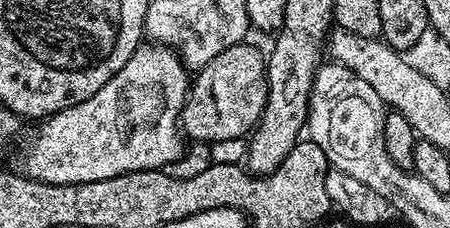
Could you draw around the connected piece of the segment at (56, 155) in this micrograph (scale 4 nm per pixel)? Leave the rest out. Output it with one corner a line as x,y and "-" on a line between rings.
153,41
143,42
128,57
128,61
88,101
57,111
41,120
38,132
26,143
22,151
21,174
29,179
52,185
76,185
108,181
133,171
157,171
169,168
184,152
180,134
182,106
190,93
191,76
188,68
172,47

